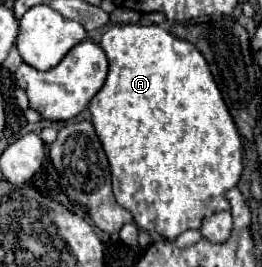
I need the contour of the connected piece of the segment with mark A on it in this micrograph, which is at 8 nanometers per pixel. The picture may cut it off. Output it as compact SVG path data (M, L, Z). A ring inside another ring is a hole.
M119 24L119 26L111 26L103 38L101 38L101 48L107 54L109 60L109 74L105 78L103 88L93 96L89 110L91 110L91 122L95 126L95 132L99 134L99 140L103 144L103 150L107 154L109 166L111 166L111 178L113 178L113 194L115 200L133 214L133 220L139 228L147 230L149 234L167 238L169 242L173 242L181 232L189 230L189 228L199 228L201 220L205 216L211 216L215 212L221 210L229 210L229 202L223 198L223 194L227 190L231 190L241 176L243 170L243 158L241 158L241 138L237 134L235 122L221 98L221 92L209 72L209 66L205 62L205 58L201 56L201 52L189 44L187 40L179 40L173 34L169 34L167 30L163 30L157 24L141 26L139 24Z

